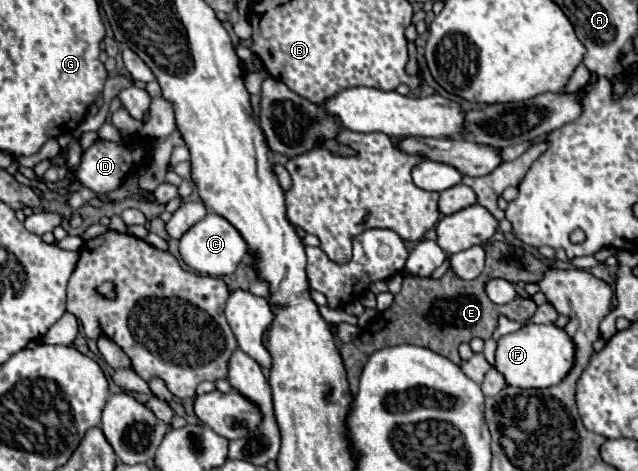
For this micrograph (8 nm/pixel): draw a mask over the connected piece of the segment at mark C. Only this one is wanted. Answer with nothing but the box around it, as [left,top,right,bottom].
[179,213,247,277]

